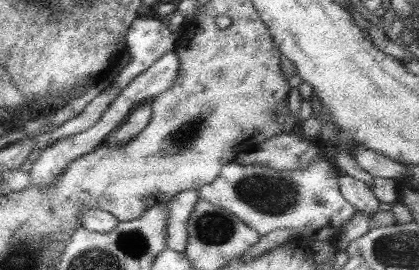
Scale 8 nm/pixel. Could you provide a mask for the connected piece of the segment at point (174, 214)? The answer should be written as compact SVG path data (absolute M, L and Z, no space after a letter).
M185 190L166 202L166 248L182 252L187 243L186 219L197 203L198 191Z

